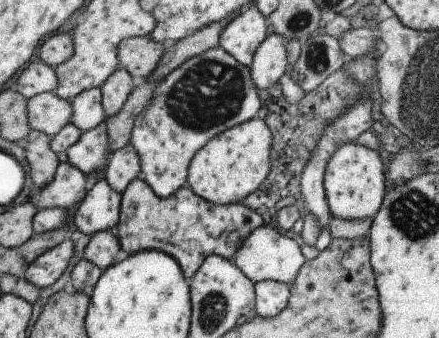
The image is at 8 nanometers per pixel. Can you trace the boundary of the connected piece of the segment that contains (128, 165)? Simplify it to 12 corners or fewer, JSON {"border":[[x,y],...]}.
{"border":[[135,148],[114,151],[104,167],[109,187],[121,194],[140,173]]}

